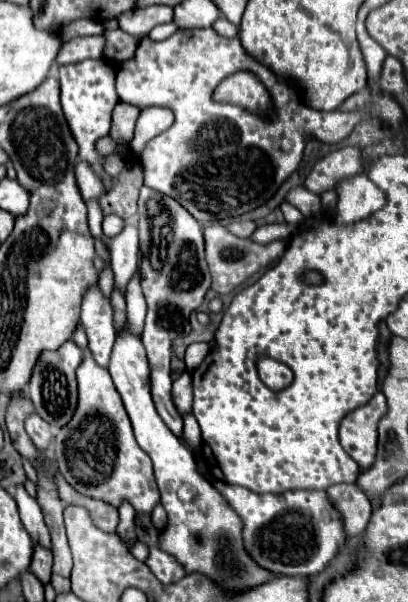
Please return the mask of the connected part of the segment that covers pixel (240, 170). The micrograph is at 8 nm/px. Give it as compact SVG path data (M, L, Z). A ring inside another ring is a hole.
M106 29L102 35L106 39L102 57L114 65L124 63L116 75L116 91L120 93L120 99L138 109L158 105L168 107L174 113L170 129L150 139L140 155L144 185L174 197L198 221L238 217L264 205L300 165L302 151L310 137L322 143L340 143L360 121L358 113L316 111L304 105L292 87L258 59L248 55L238 37L224 39L212 29L180 29L170 39L158 43L146 37L140 39L128 35L122 29ZM242 69L252 71L266 89L270 89L280 119L268 123L236 107L212 101L216 85L224 77ZM202 129L204 139L200 145L198 135ZM280 139L288 139L292 147L280 149Z

